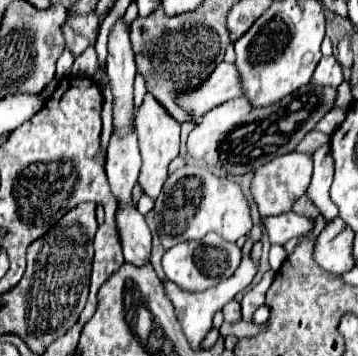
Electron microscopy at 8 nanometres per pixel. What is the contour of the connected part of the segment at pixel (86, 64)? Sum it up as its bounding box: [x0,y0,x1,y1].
[73,46,99,76]

